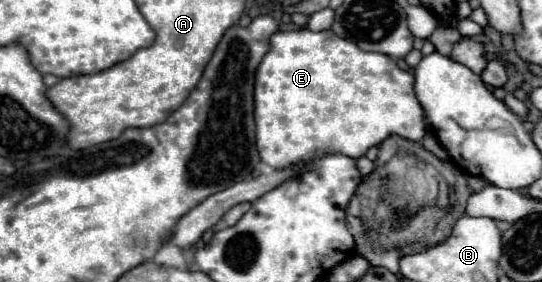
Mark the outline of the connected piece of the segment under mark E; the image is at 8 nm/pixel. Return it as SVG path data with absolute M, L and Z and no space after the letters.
M309 29L277 31L271 37L271 49L263 57L263 61L257 69L257 75L255 75L255 123L257 123L257 149L259 149L259 155L261 155L261 161L271 165L273 169L287 169L287 167L293 167L297 163L305 163L305 161L311 161L311 159L317 159L317 157L329 155L329 153L345 153L347 157L357 159L357 157L363 157L371 147L385 141L389 135L401 135L401 137L411 139L411 141L421 141L427 135L423 107L419 105L419 101L415 97L413 75L409 71L401 69L389 55L363 51L357 45L353 45L351 41L345 41L345 39L337 37L333 31L315 33L315 31L309 31Z

